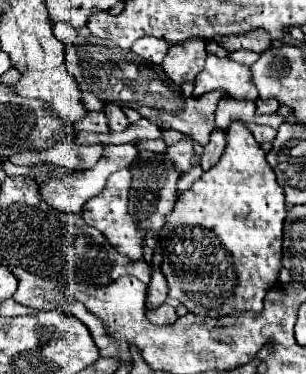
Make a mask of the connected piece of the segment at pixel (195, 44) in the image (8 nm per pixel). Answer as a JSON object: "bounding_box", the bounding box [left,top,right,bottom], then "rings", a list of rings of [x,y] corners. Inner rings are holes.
{"bounding_box":[162,38,206,84],"rings":[[[186,38],[186,42],[178,42],[170,46],[162,62],[162,68],[172,82],[184,84],[196,78],[196,74],[202,70],[206,60],[204,46],[206,46],[206,40],[202,38]]]}

